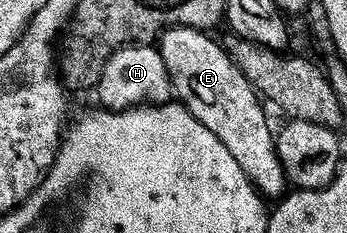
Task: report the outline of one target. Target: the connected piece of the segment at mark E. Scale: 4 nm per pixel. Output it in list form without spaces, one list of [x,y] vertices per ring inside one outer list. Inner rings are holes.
[[[174,25],[159,34],[157,48],[165,63],[174,96],[193,115],[193,119],[209,127],[209,131],[229,147],[229,155],[237,159],[241,171],[245,171],[264,198],[282,198],[289,182],[275,150],[276,134],[273,129],[271,133],[267,126],[264,102],[249,79],[245,79],[230,52],[224,46],[222,49],[211,36],[210,32],[184,25]]]

